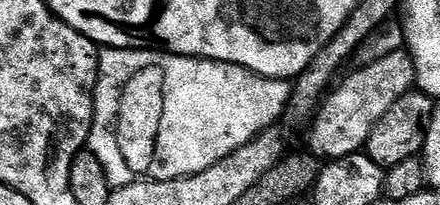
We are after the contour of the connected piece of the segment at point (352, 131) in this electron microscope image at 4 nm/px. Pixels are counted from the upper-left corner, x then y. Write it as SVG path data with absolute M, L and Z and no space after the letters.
M399 48L340 82L337 83L338 90L337 86L331 89L321 103L309 131L309 153L319 160L347 158L350 154L359 153L369 143L387 112L415 89L414 59L405 49Z

